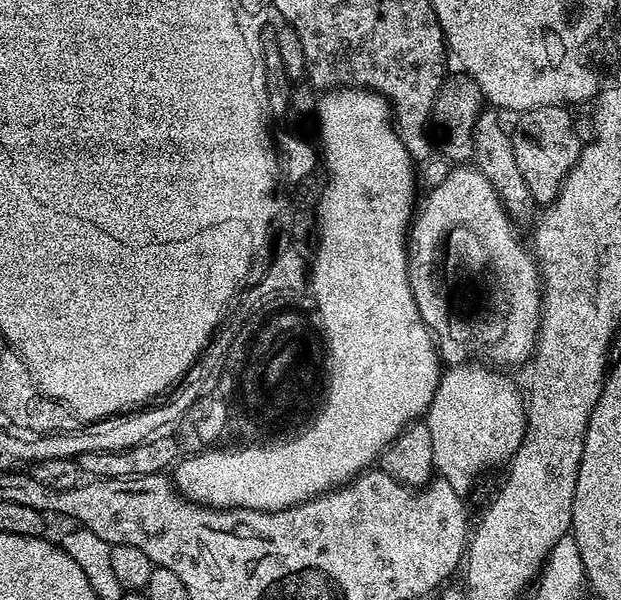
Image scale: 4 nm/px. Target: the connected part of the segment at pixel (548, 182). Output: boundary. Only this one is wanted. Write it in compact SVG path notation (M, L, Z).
M547 105L527 110L511 134L514 147L514 159L518 159L518 171L530 187L530 195L537 206L547 207L560 193L560 184L564 176L571 171L580 157L582 142L575 134L577 122L563 105Z

